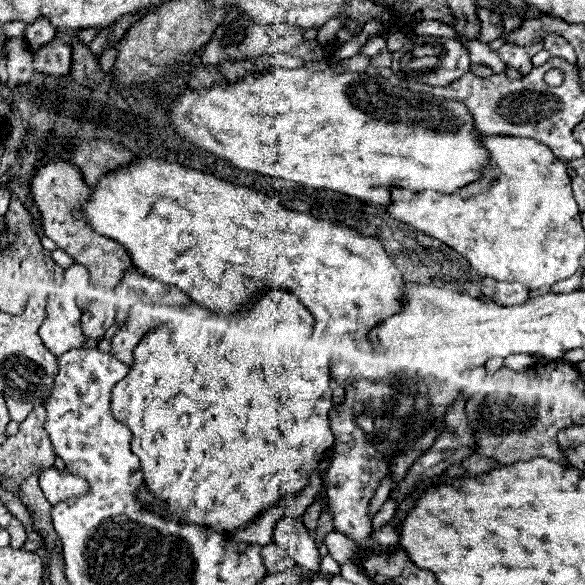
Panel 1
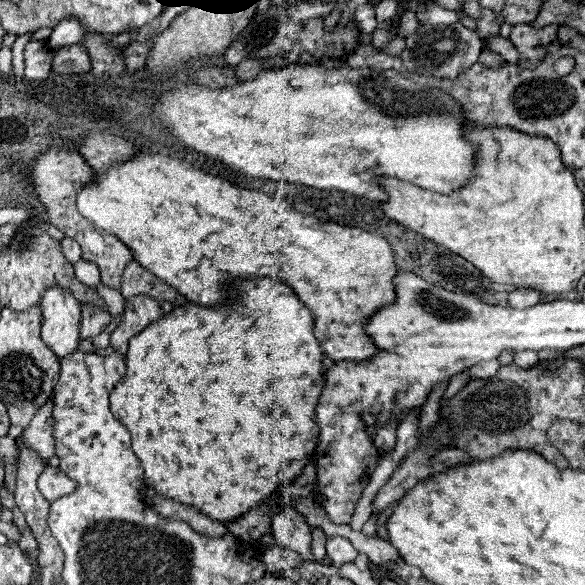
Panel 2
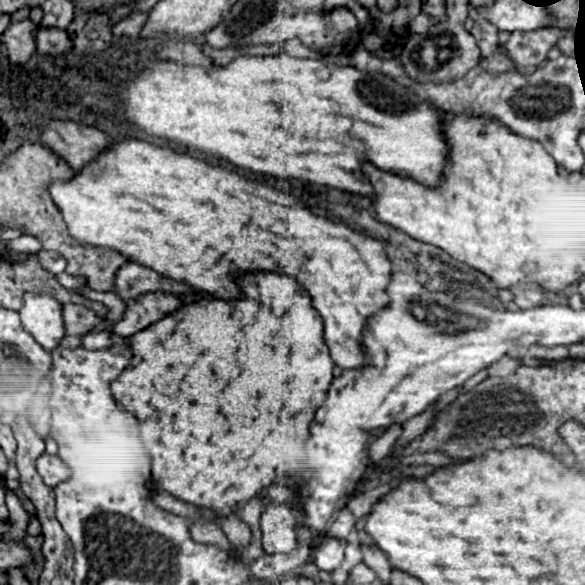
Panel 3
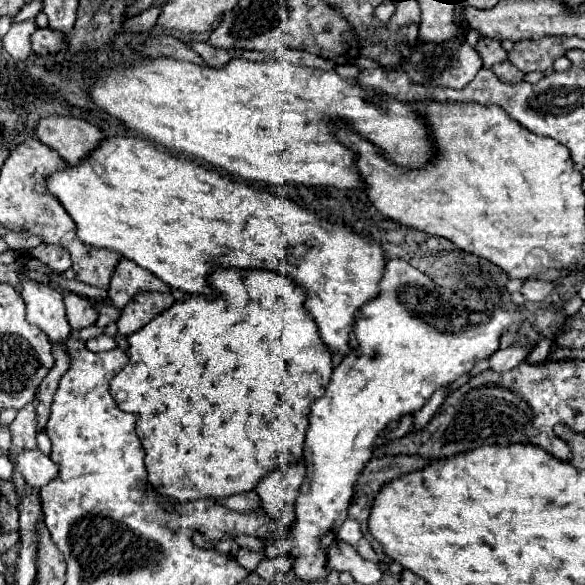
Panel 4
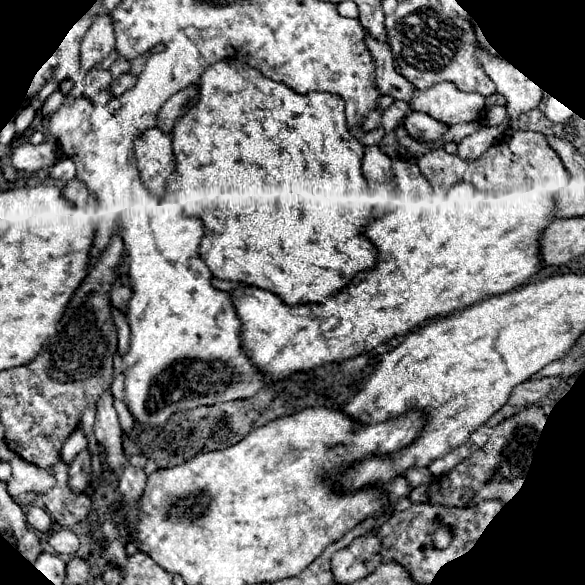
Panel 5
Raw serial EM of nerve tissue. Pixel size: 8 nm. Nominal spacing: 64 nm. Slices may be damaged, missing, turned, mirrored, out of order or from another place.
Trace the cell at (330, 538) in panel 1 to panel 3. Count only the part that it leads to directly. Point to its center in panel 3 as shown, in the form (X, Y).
(328, 554)

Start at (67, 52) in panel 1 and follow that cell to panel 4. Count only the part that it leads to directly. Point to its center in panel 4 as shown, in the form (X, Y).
(46, 41)

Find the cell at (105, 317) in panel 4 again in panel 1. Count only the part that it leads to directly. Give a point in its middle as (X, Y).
(20, 259)

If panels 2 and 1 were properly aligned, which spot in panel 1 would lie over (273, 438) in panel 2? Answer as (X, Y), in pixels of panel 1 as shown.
(281, 442)

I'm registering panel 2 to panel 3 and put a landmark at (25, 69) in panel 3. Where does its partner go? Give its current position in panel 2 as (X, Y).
(39, 80)

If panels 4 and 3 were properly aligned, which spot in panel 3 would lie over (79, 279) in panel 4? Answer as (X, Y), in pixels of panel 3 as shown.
(72, 283)

